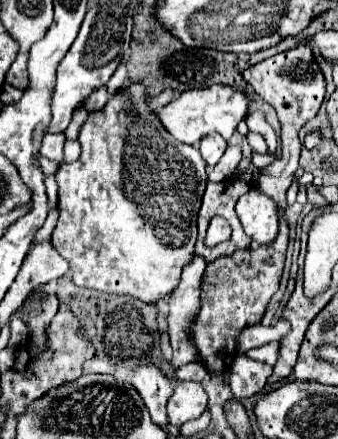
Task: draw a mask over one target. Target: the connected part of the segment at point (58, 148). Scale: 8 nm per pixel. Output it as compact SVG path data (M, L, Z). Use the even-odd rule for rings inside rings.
M45 134L41 152L44 154L47 153L43 150L45 143L45 146L53 146L53 154L50 155L52 160L63 160L63 142L65 142L65 136L63 134Z

